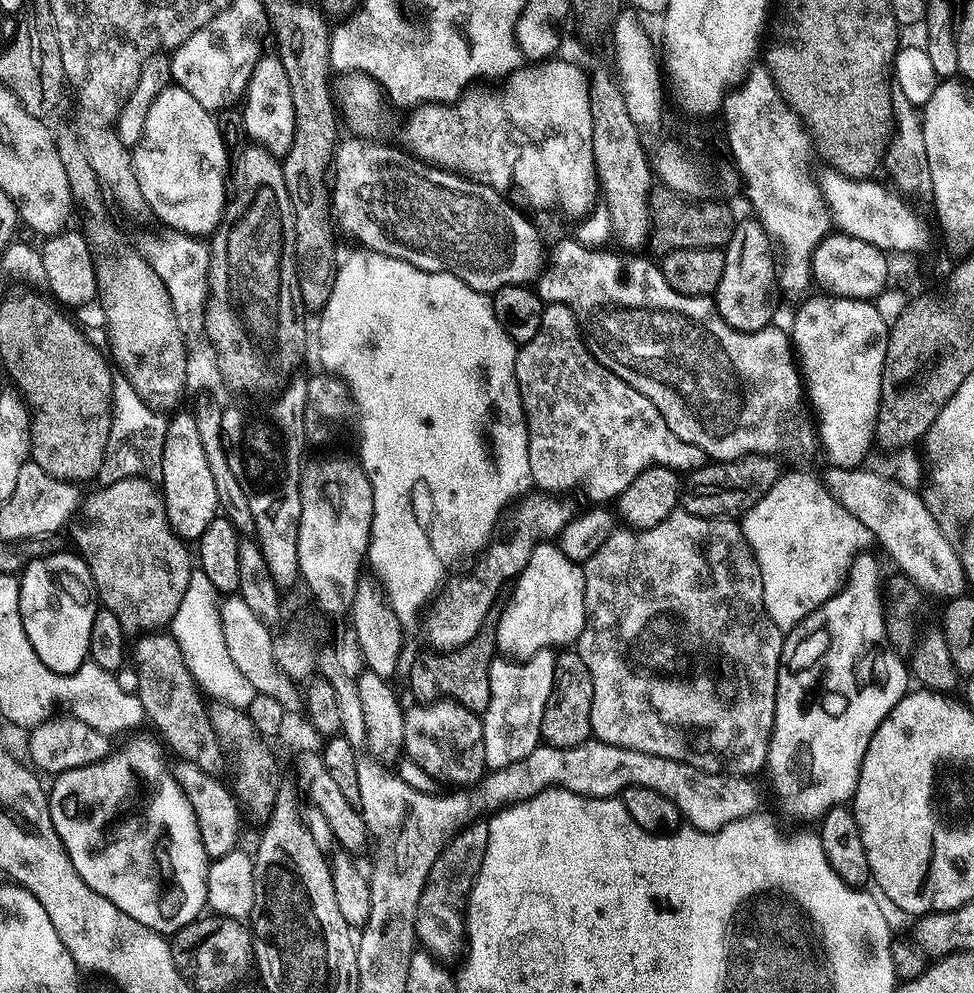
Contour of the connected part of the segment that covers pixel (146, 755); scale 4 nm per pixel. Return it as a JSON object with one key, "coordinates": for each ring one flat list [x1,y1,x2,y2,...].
{"coordinates":[[135,736,128,738,133,738,133,740,126,741,120,749,117,747,110,751,103,760,94,764,82,765,80,768,61,771,55,777,57,780,53,782,52,788,50,786,50,791,47,793,50,818,53,819,54,828,65,846,65,852,69,856,70,862,78,870,78,874,86,882,86,886,90,886,90,890,102,894,102,898,110,898,110,902,114,902,114,906,118,906,118,910,122,910,122,914,130,914,130,918,134,918,134,922,142,922,142,926,161,934,175,934,179,928,194,923,205,911,208,903,210,857,200,841,200,830,196,815,187,797,184,796,182,786,176,780,175,771,164,765,165,745,156,738,151,740,148,736]]}

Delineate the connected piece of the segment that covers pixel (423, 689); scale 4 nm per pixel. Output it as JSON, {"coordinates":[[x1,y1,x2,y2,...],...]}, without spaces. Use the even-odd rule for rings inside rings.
{"coordinates":[[487,622,472,641,447,653,425,652,410,668,410,688,422,702,440,697,453,699,474,713,482,714,490,702,490,666,496,658,495,625]]}

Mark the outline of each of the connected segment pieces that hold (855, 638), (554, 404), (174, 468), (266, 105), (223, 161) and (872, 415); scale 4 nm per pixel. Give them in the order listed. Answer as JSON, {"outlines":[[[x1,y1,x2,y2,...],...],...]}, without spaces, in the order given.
{"outlines":[[[862,554,857,557,844,587,836,595,832,596,822,606,818,606,818,610,811,612,805,620,795,624,784,637,784,649,778,666,774,730,772,731,772,741,768,751,766,773,768,772,768,780,772,783,772,792,776,795,781,810,786,815,793,816,796,820,819,821,831,808,839,808,851,801,856,794,862,758,866,754,866,746,870,746,870,738,874,738,874,730,878,730,878,726,884,721,886,714,890,714,890,710,894,710,896,703,905,696,910,688,910,685,908,685,909,669,906,667,902,656,895,651,887,638,887,630,884,625,886,608,882,602,880,605,880,568,876,565,875,558,868,555,872,554]],[[545,303,544,313,536,328,534,338,519,345,516,353,516,385,522,398,524,417,528,427,528,453,530,454,530,474,533,485,541,491,557,494,565,493,566,488,584,488,592,499,612,502,622,494,622,490,626,490,626,486,630,486,630,482,634,482,634,478,638,478,638,474,642,474,647,468,659,466,673,469,680,474,685,474,684,472,690,471,691,468,703,469,706,463,704,452,698,450,698,446,690,446,690,442,682,442,682,438,678,438,678,434,674,434,674,430,670,430,670,426,666,426,666,418,662,418,662,414,658,414,658,406,654,406,654,402,650,402,650,398,638,394,638,390,634,390,634,386,624,382,618,374,608,376,611,370,600,372,600,368,596,368,596,364,592,364,592,360,588,360,588,356,584,356,584,349,588,346,580,348,581,342,585,341,582,329,572,328,572,324,568,324,568,316,560,316,560,312,564,312,564,304]],[[191,411,183,412,168,420,161,456,162,495,172,531,185,542,196,542,218,515,220,499,218,490,214,490,210,466,206,466,206,450,202,450,202,441,198,438,196,417]],[[275,55,257,59,249,81,244,106,244,132,253,145,264,148,277,158,288,155,296,134,294,98,289,93,290,82,286,66]],[[166,86,148,111,140,143,131,149,133,169,153,217,169,224,169,229,197,238,207,237,207,232,221,227,226,201,230,196,230,156,228,160,228,148,224,145,224,136,215,118,193,94,177,86]],[[819,294,820,296,809,295,807,299,799,305,797,310,797,316,794,318,794,326,790,333,790,339,794,350,802,350,806,354,806,358,824,358,822,362,822,368,824,368,824,374,802,374,803,383,806,385,806,396,810,401,810,406,824,406,824,404,830,404,828,398,836,398,834,404,842,404,846,406,846,412,815,412,814,416,818,423,818,436,826,436,826,438,838,438,840,434,846,434,846,448,831,448,829,452,826,453,827,459,832,460,831,463,838,468,860,468,861,464,858,462,858,458,862,458,862,452,866,451,866,446,874,446,874,441,876,439,876,419,880,413,880,391,882,390,882,370,884,369,884,359,886,358,886,346,888,345,888,334,890,331,889,321,886,319,884,321,884,316,875,308,875,303,867,302,865,300,851,300,845,296,834,296,831,294]]]}

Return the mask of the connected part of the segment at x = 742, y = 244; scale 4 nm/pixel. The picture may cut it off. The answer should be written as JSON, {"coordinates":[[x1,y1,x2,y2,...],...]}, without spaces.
{"coordinates":[[750,217,735,225,731,242,725,245,724,261,726,269,722,274,722,281,719,283,714,293,716,308,722,314,723,320,730,324,732,328,740,332,756,332,757,329,763,327,764,322,770,322,773,318,773,312,778,303,779,289,779,273,778,268,770,268,770,266,778,266,776,255,772,252,772,238,765,230,764,225,759,220]]}

